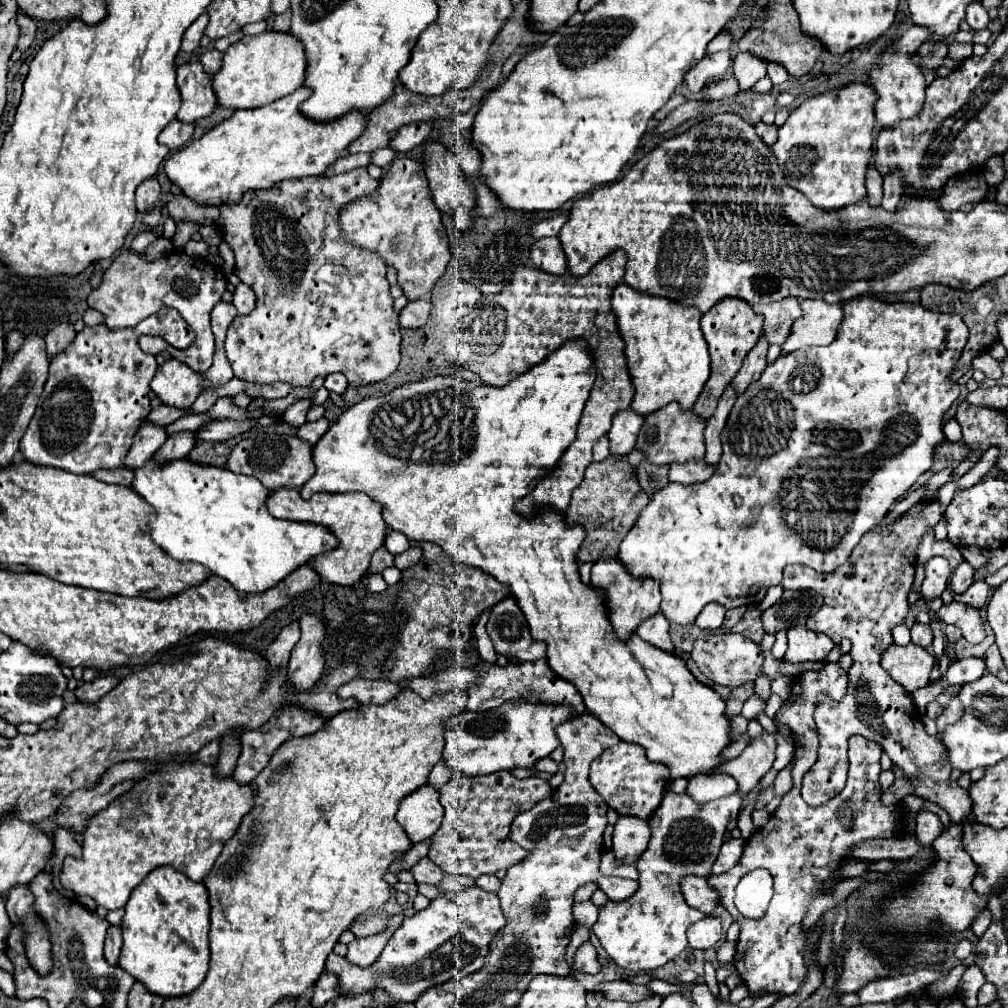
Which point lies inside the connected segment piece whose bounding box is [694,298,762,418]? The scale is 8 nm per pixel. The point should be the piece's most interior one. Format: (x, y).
(730, 327)

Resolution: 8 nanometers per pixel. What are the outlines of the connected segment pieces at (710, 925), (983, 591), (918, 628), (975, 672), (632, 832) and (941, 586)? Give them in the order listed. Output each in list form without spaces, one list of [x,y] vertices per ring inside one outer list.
[[[706,916],[704,920],[688,928],[688,942],[692,948],[708,950],[716,946],[718,940],[722,940],[722,926],[720,926],[720,918],[716,916]]]
[[[980,580],[980,582],[974,582],[966,594],[956,594],[954,598],[960,600],[960,602],[964,602],[964,604],[968,604],[968,606],[982,608],[986,604],[988,590],[990,590],[990,586],[984,580]]]
[[[916,622],[914,628],[912,628],[912,642],[922,646],[922,648],[928,648],[932,644],[932,630],[928,624],[922,624],[922,622]]]
[[[966,658],[966,660],[956,660],[954,664],[950,664],[944,680],[944,686],[952,686],[952,684],[966,684],[972,680],[978,680],[986,674],[986,658]]]
[[[620,816],[614,826],[612,848],[616,858],[624,864],[634,864],[634,858],[646,850],[646,842],[650,840],[650,826],[644,818],[638,816]]]
[[[934,556],[926,562],[926,580],[922,584],[922,598],[934,600],[940,598],[942,592],[948,588],[950,566],[948,560],[942,556]]]

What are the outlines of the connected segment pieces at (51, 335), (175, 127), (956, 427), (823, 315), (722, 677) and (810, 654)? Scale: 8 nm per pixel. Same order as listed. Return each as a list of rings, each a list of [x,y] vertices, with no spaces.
[[[68,322],[58,324],[56,328],[52,328],[46,334],[46,352],[48,352],[48,356],[52,358],[54,354],[60,354],[74,340],[74,336],[76,336],[76,330]]]
[[[172,120],[158,136],[158,142],[166,144],[172,152],[180,150],[182,146],[186,146],[192,140],[194,134],[194,124],[186,124],[180,120]]]
[[[950,418],[946,424],[944,424],[944,434],[946,434],[946,440],[960,440],[962,438],[962,432],[960,432],[960,424],[956,418]]]
[[[802,300],[802,316],[792,326],[790,338],[782,344],[782,354],[794,352],[804,346],[830,344],[842,322],[842,306],[822,300]]]
[[[702,632],[694,642],[692,660],[712,682],[724,686],[742,686],[746,682],[754,682],[762,674],[764,666],[764,654],[760,646],[736,632]]]
[[[794,626],[786,632],[788,650],[784,654],[784,662],[802,664],[802,662],[822,662],[834,644],[826,638],[826,634],[810,632],[808,628]]]

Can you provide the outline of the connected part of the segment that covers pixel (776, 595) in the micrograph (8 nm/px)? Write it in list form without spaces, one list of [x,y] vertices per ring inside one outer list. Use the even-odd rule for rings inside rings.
[[[772,586],[772,588],[768,590],[768,594],[766,594],[766,598],[762,600],[760,610],[766,610],[766,608],[770,608],[772,604],[776,604],[776,602],[780,600],[780,596],[782,596],[782,586]]]

